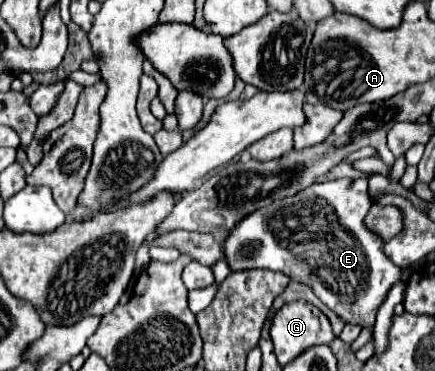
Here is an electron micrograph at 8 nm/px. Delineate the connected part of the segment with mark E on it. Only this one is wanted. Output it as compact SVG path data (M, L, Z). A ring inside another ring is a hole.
M334 179L320 185L312 185L294 197L274 201L264 209L254 211L226 237L226 259L232 271L242 269L270 269L288 275L292 281L308 285L316 297L328 305L344 323L354 323L360 327L374 327L378 307L384 303L388 291L402 281L402 269L396 267L382 253L382 239L370 233L362 219L366 217L372 201L368 197L366 179Z

